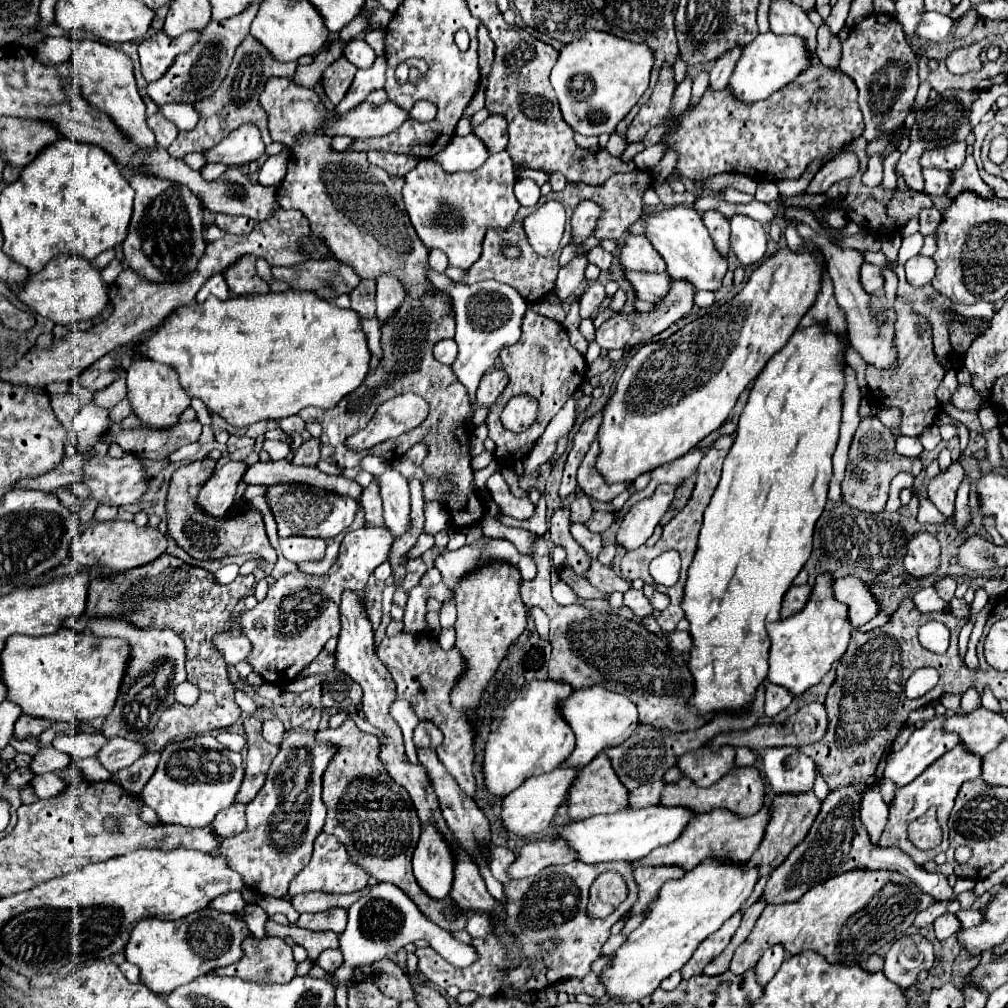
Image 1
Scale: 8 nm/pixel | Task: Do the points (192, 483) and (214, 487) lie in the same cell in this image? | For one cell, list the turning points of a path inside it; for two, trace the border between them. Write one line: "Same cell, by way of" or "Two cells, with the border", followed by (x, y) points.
Two cells, with the border (216, 469), (212, 477), (204, 483), (198, 502), (201, 508), (205, 512), (209, 512), (211, 516), (226, 516), (230, 512)

